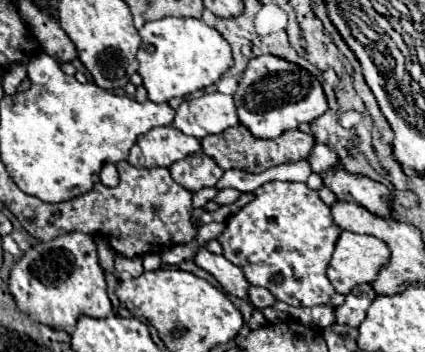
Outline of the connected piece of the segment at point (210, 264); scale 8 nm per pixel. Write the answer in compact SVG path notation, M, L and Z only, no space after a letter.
M200 247L194 255L194 263L206 269L208 273L212 273L218 279L218 283L224 287L224 291L248 301L248 281L242 269L230 263L228 259L224 259L224 255L214 255L206 247Z

